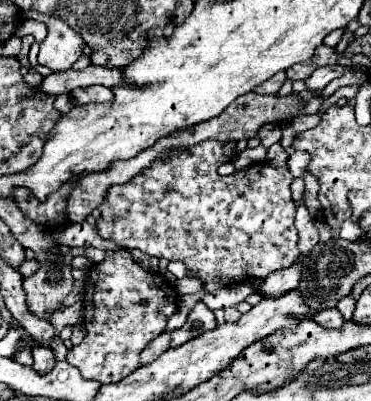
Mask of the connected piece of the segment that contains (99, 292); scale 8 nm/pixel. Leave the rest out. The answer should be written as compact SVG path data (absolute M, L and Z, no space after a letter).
M107 250L105 260L89 268L87 288L85 288L85 338L79 346L73 346L67 354L67 362L71 362L83 378L87 380L101 380L101 384L119 382L135 368L139 368L139 354L141 350L159 336L165 326L167 318L177 310L177 292L159 280L159 274L143 270L137 262L133 262L129 250Z

